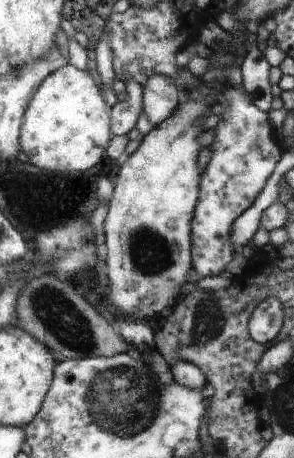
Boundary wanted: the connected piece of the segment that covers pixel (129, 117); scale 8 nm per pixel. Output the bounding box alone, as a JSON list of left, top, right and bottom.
[110,79,143,136]

